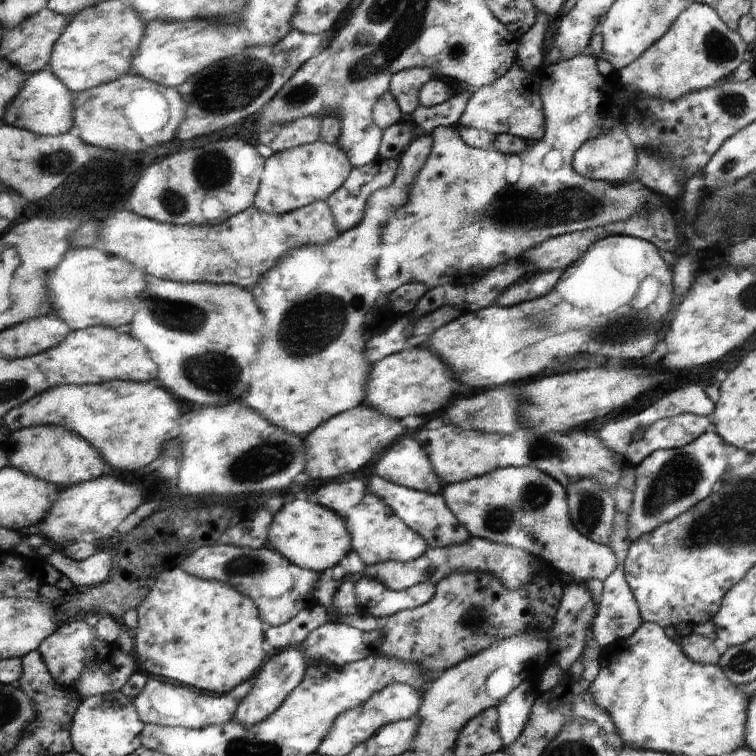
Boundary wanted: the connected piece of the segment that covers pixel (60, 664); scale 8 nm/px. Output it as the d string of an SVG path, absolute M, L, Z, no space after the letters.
M72 620L59 625L56 634L44 640L39 650L56 680L71 688L84 670L86 647L96 639L94 627L84 620Z

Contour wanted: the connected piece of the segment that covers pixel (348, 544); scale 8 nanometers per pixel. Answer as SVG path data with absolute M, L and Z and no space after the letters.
M295 499L290 504L284 504L282 510L274 515L268 530L268 545L300 568L325 573L353 550L351 531L343 519L339 513L332 512L332 509L320 503L312 504L307 499Z

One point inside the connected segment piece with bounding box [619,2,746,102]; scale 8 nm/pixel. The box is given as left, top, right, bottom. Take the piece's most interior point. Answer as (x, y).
(698, 50)

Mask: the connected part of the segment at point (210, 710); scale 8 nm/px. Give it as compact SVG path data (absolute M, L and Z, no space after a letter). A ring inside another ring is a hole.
M148 676L148 682L144 685L142 692L130 699L132 706L146 724L198 730L210 724L226 724L228 720L233 720L238 710L236 704L242 702L248 692L251 692L254 682L256 682L256 676L252 676L252 680L239 684L240 688L236 688L236 692L228 692L228 696L208 696L208 692L200 692L188 686Z

